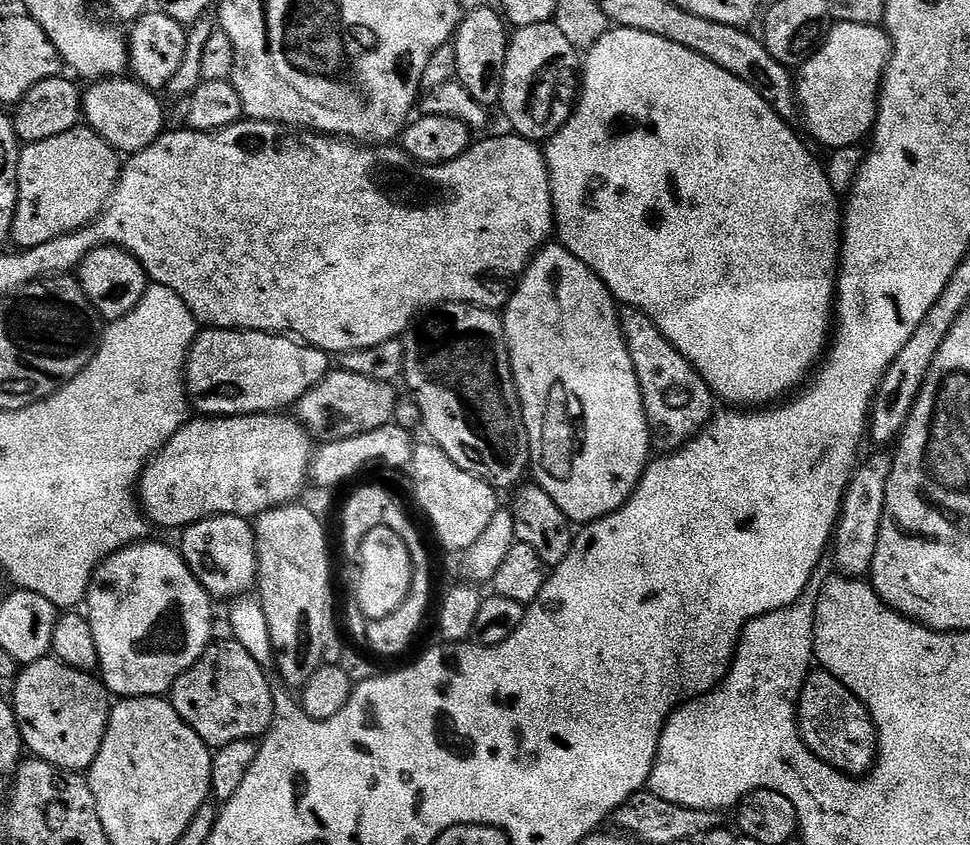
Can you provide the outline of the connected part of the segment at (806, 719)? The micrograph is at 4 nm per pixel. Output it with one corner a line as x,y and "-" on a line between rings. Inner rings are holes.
823,670
809,671
798,701
798,723
804,744
822,763
853,778
871,773
876,763
876,727
864,703
838,678

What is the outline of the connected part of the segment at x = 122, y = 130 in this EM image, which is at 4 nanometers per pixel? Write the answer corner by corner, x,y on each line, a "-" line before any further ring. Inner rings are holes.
105,78
93,83
89,92
85,91
82,96
82,116
88,124
109,144
112,148
117,148
120,152
135,154
146,150
165,131
164,108
160,105
161,97
153,92
151,88
144,87
143,84
132,78

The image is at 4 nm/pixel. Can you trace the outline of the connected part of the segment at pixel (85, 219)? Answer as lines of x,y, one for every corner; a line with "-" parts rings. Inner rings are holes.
49,142
46,144
25,144
23,147
19,149
20,160
16,164
16,213
14,214
14,218
12,219
12,235
10,237
11,243
14,242
17,245
15,246
20,250
27,250
29,248
44,248
51,242
51,240
57,240
58,238
62,238
63,236
68,236
71,232
77,232
80,228
86,228
89,224
92,223
93,220
96,219
98,215
98,204
96,208
96,148
92,144
64,144
68,142

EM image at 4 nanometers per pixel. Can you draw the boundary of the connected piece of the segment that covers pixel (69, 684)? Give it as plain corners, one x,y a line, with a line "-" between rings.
49,654
38,662
27,665
17,675
10,699
16,710
16,720
20,724
20,737
24,740
24,747
35,759
45,760
47,764
73,774
80,774
91,768
104,741
110,711
110,693
93,673
66,666

